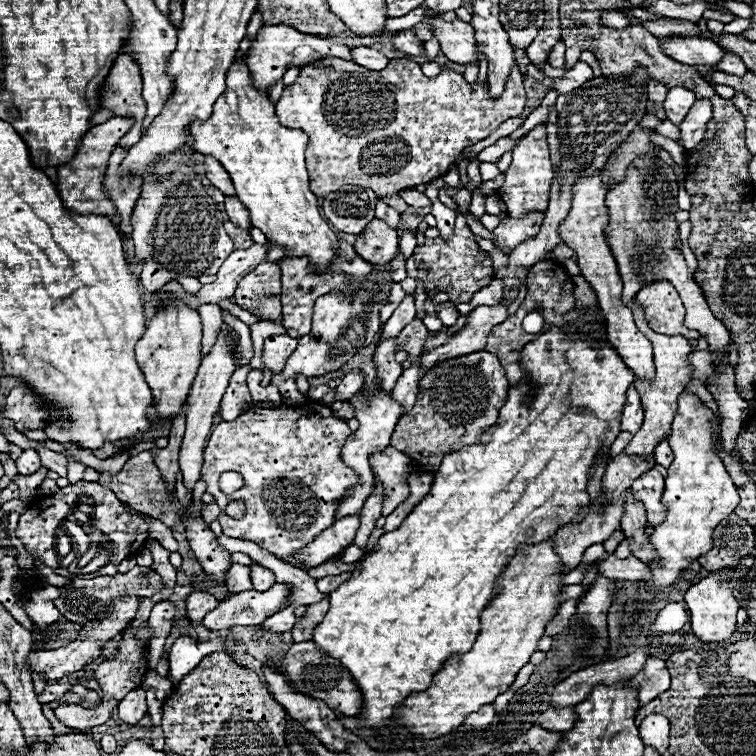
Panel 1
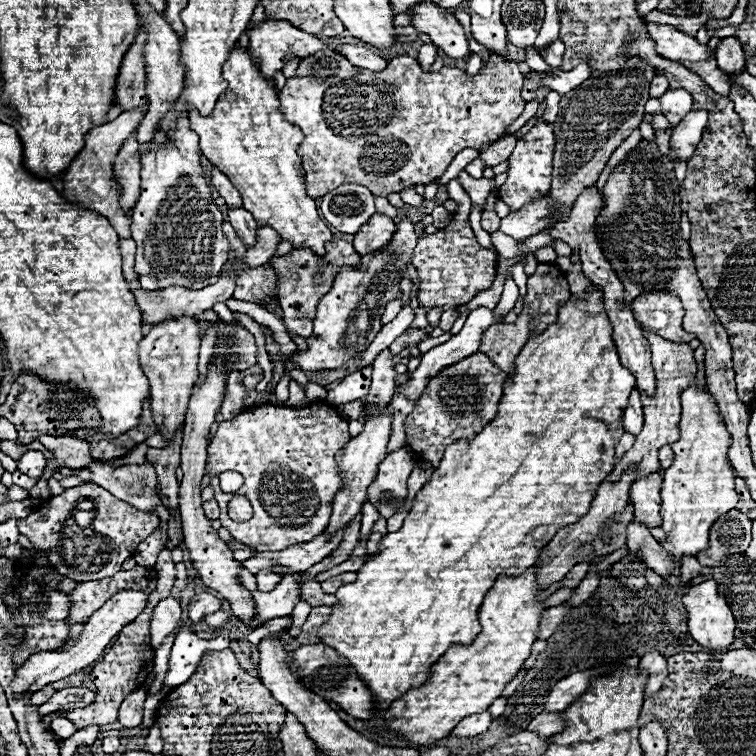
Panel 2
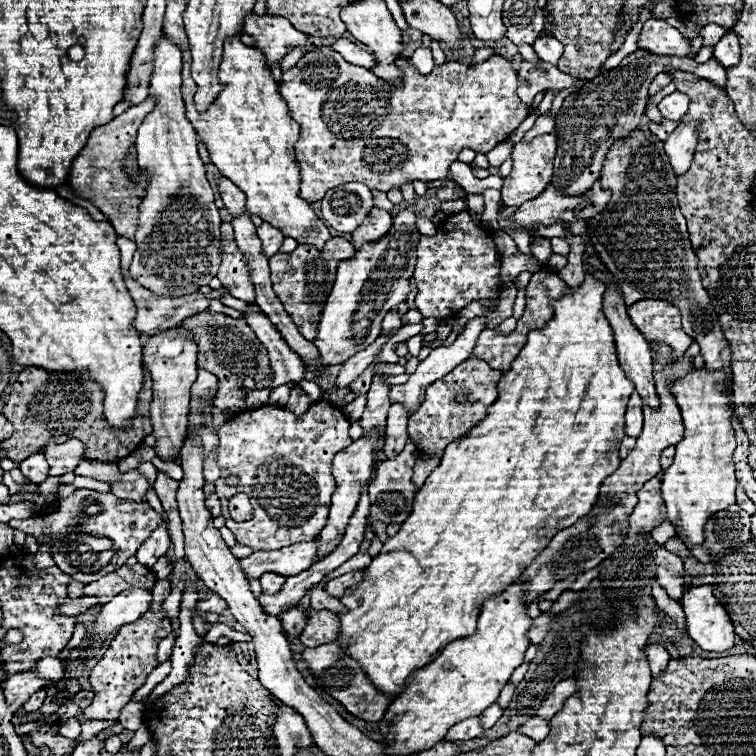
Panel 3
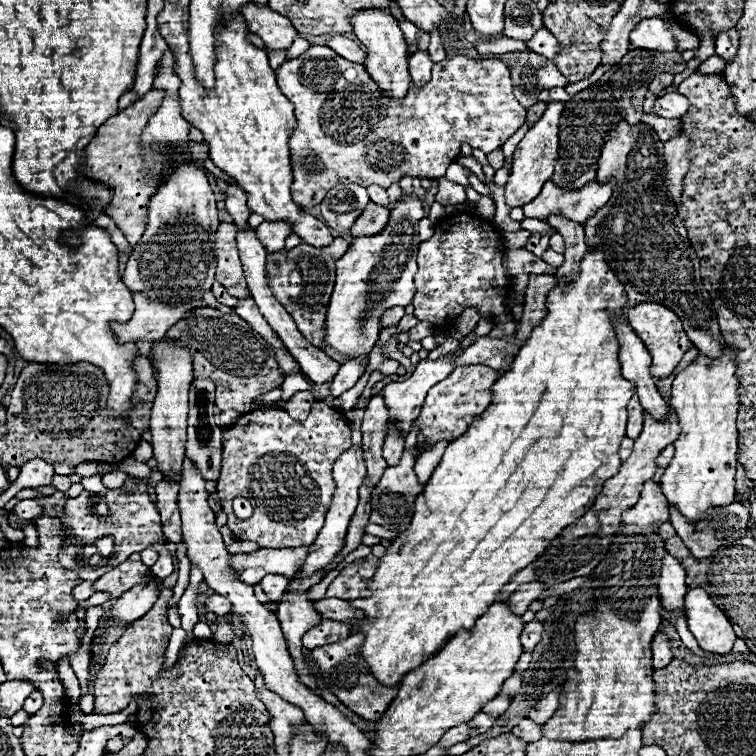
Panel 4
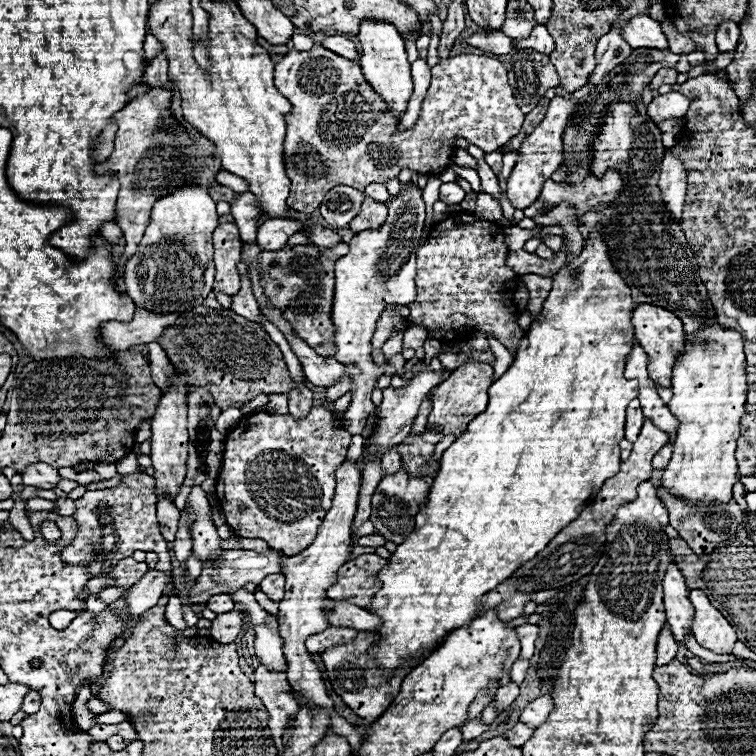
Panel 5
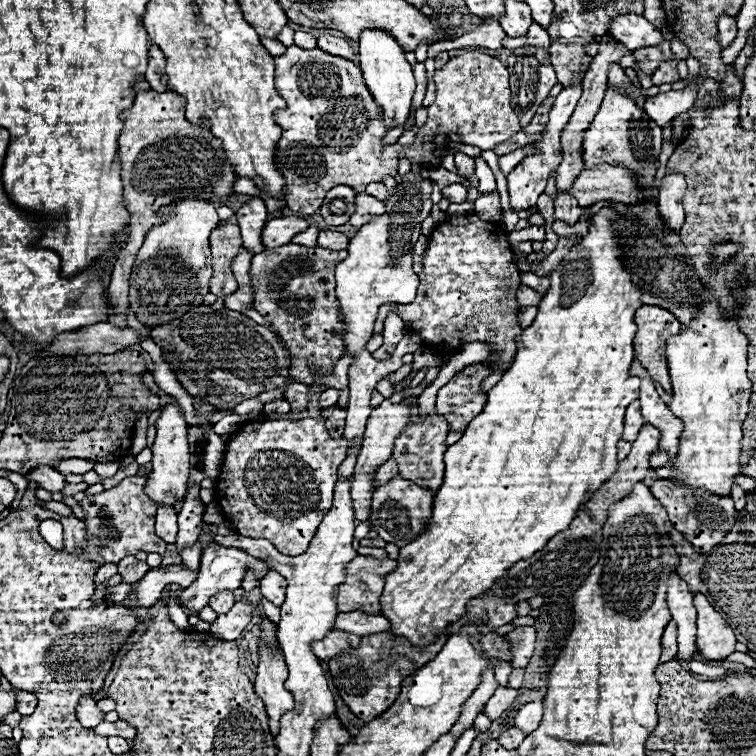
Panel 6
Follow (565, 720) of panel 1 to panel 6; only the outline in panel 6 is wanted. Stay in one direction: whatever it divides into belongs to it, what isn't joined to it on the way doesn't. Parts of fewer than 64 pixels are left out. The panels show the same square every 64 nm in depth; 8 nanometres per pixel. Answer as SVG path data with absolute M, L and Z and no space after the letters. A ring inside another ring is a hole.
M508 728L508 730L502 732L502 736L498 738L498 742L500 742L506 750L516 750L522 740L524 740L524 734L522 734L522 730L518 730L518 728Z

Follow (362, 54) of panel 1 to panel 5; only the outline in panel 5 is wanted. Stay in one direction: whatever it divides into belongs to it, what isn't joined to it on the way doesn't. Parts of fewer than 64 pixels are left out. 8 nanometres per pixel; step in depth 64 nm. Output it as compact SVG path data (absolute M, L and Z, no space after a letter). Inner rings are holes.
M326 36L322 40L322 46L328 48L330 52L334 52L334 54L346 58L346 60L358 60L360 58L356 44L350 42L348 38L344 38L344 36Z

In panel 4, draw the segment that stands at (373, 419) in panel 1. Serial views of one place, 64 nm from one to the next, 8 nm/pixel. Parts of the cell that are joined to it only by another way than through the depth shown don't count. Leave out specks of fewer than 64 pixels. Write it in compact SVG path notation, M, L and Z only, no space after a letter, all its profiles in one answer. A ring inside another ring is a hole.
M352 446L350 450L346 450L334 464L334 480L336 480L336 492L332 498L332 504L328 508L326 514L326 522L316 538L316 542L308 548L308 556L304 560L304 564L300 566L300 570L296 572L294 578L300 576L312 576L316 572L328 574L330 572L330 564L340 556L340 552L344 550L344 540L346 540L346 532L348 532L348 524L350 524L350 516L354 516L356 504L358 504L358 488L364 480L366 474L366 466L364 466L364 456L362 456L362 448Z

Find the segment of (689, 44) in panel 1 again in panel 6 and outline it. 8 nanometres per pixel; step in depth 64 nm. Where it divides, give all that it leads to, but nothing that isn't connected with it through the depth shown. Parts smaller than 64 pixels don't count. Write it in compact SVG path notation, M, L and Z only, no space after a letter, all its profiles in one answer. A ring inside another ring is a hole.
M642 14L616 16L610 22L608 32L630 50L644 48L646 44L658 44L658 40L662 40L660 30L654 28Z

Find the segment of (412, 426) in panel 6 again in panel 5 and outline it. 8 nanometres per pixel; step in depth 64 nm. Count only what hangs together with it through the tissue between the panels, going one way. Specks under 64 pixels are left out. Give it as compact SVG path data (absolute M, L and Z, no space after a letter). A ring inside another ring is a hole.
M442 428L426 430L416 436L408 436L398 444L398 454L404 470L416 478L434 480L440 470L440 462L432 460L436 444L444 438Z

